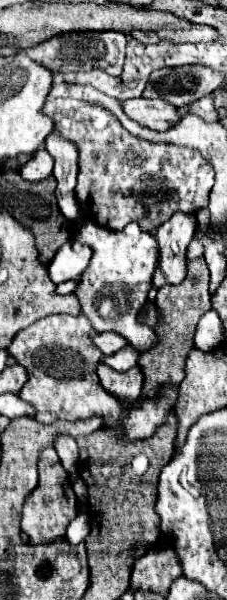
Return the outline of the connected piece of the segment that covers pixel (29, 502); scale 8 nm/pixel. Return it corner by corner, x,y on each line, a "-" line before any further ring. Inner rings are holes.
47,447
39,453
37,465
39,465
39,485
25,499
23,515
21,515
21,531
29,535
31,543
45,543
45,541
55,541
65,535
69,521
75,519
77,515
77,497
71,489
69,475
63,469
53,447

